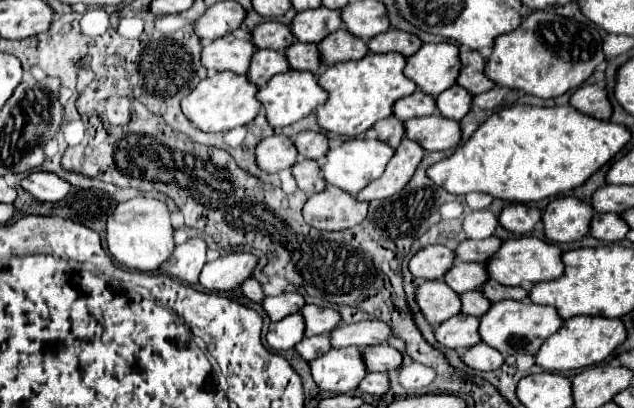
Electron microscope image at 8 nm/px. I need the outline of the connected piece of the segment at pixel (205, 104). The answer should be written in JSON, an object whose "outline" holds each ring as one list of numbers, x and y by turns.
{"outline":[[222,71,206,77,198,87,182,99,184,115,202,131,224,133,238,125,248,125,260,111,260,101,256,99,258,87,246,75,232,75,232,71]]}

